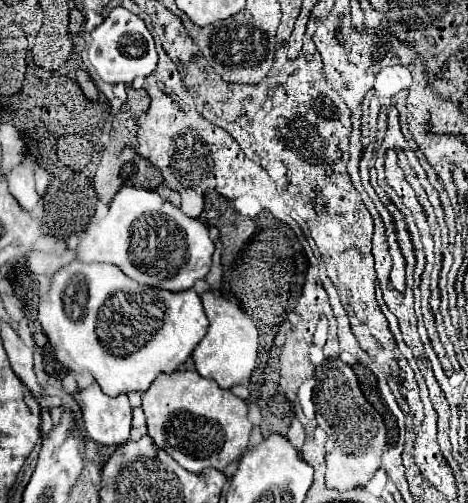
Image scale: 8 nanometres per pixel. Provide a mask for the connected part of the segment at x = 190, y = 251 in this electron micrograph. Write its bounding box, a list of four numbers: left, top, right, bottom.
[74,187,214,291]

